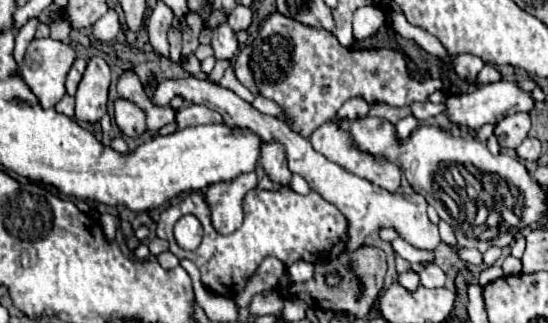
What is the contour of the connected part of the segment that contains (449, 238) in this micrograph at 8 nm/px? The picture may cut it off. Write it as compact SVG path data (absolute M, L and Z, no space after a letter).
M439 220L439 234L441 234L441 240L449 246L455 246L455 234L453 234L453 228L445 222L445 220Z

